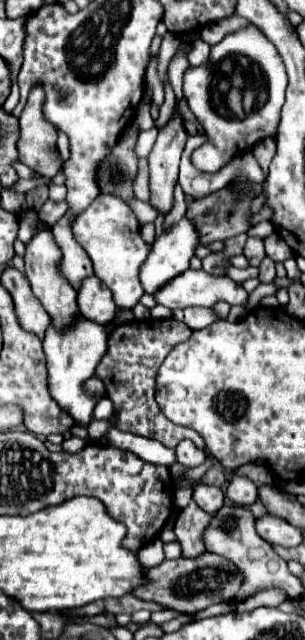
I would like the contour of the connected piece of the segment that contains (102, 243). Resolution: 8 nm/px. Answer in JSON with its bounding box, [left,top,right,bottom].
[72,193,150,309]

